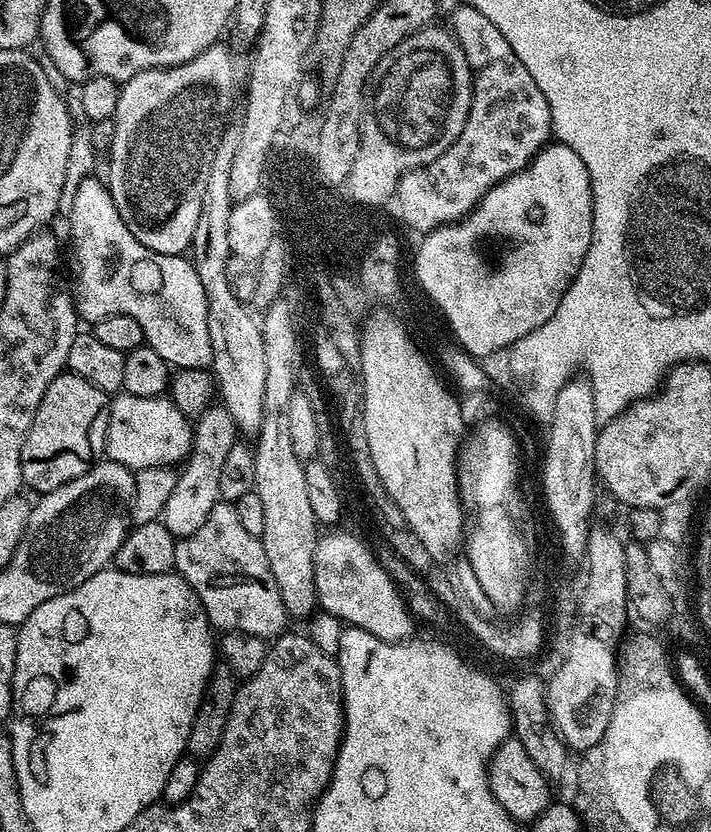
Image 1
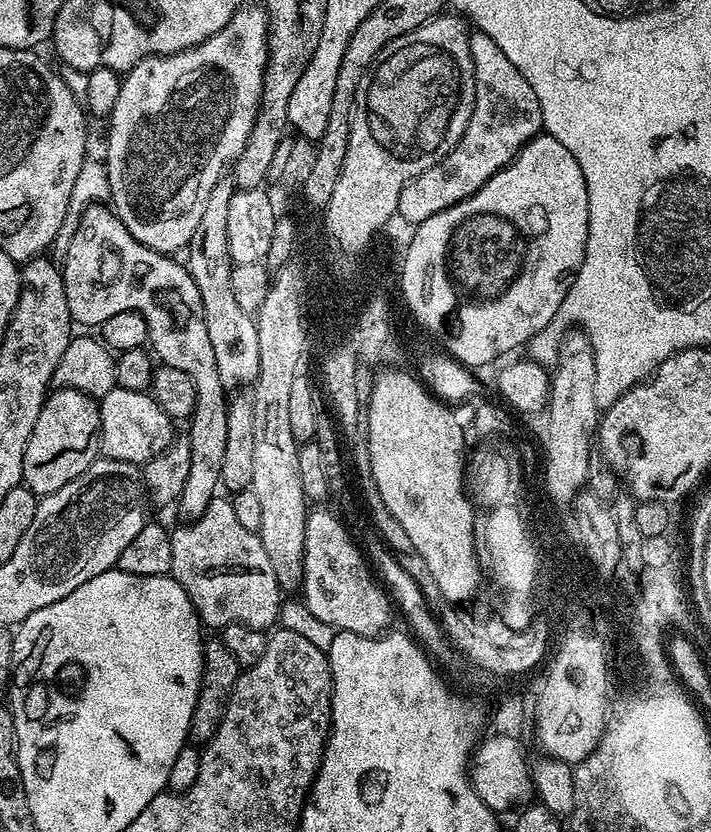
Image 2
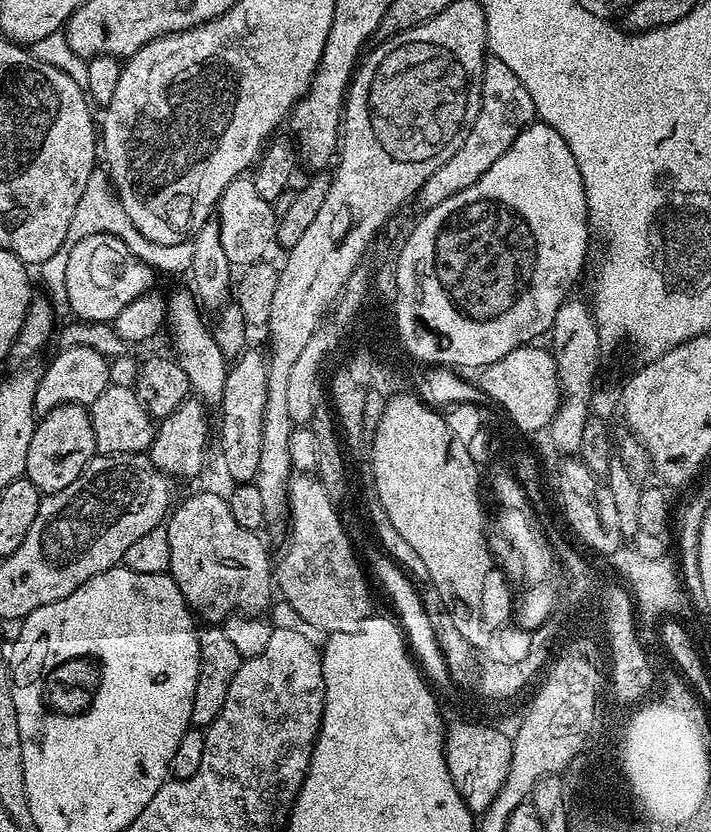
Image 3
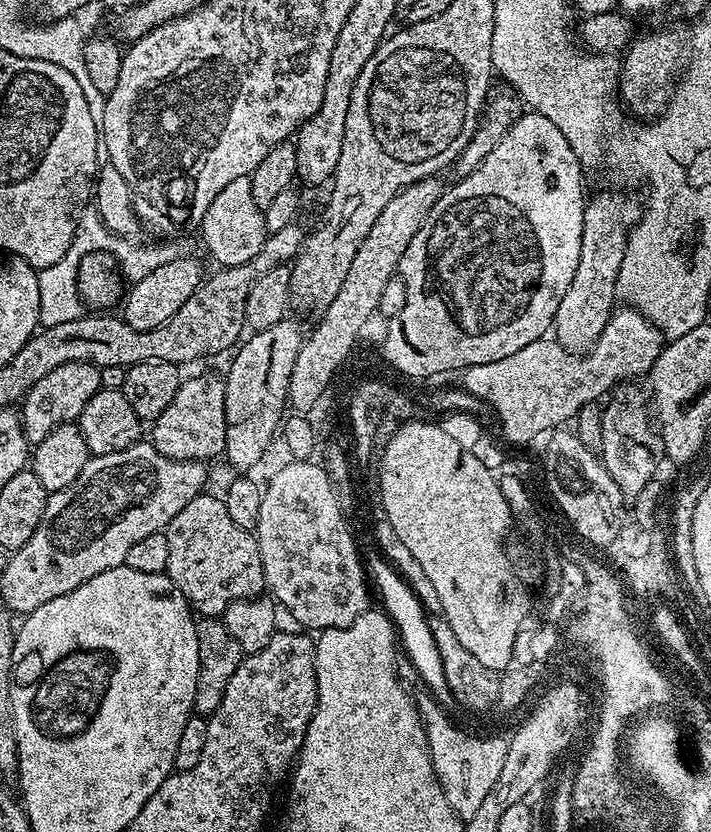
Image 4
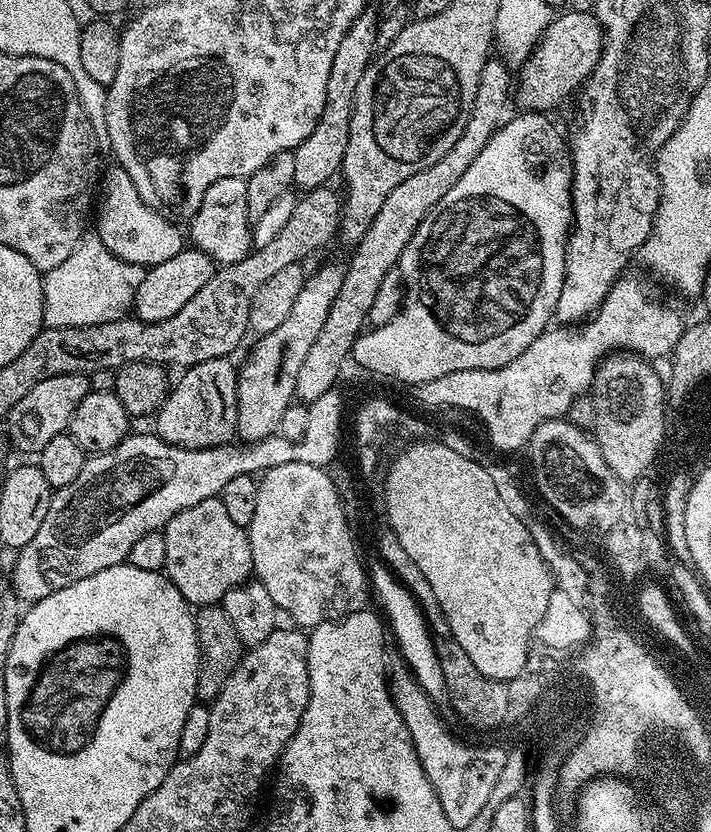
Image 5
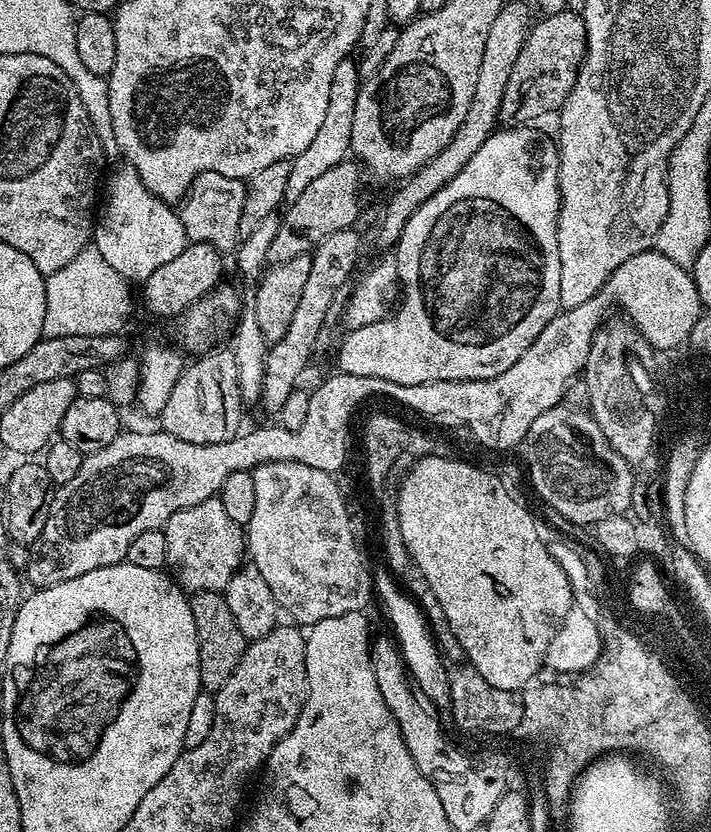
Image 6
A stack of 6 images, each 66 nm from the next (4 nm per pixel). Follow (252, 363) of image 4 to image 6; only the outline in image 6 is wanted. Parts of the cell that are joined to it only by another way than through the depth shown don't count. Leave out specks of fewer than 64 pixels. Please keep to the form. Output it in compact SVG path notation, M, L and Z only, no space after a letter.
M355 227L338 230L335 234L330 234L330 238L326 238L326 242L322 242L310 254L310 275L306 278L306 286L302 288L302 298L294 308L294 318L290 318L286 334L282 334L282 338L269 347L268 355L264 358L266 370L262 382L262 405L272 414L279 413L282 402L286 402L288 395L298 386L299 380L296 379L303 374L304 367L316 348L316 339L328 320L328 311L331 310L340 287L348 279L353 279L352 271L360 260L360 236L356 231Z

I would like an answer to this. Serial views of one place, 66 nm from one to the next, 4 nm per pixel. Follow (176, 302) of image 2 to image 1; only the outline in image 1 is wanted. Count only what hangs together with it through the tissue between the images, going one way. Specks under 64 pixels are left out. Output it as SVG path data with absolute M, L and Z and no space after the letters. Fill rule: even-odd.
M85 178L75 185L76 193L72 196L72 209L68 212L68 236L72 239L72 276L70 272L70 291L76 305L77 313L83 319L85 316L88 322L101 320L110 314L126 314L130 318L134 318L134 322L138 322L138 326L142 326L144 344L155 350L173 369L211 369L212 343L210 342L210 330L206 326L206 310L208 309L206 306L206 290L202 290L202 282L198 278L198 270L194 270L191 259L185 258L183 255L171 256L170 254L158 254L154 250L142 246L142 242L138 242L138 238L134 238L134 234L130 234L126 222L122 222L122 214L118 214L118 210L114 206L112 196L108 192L107 183L103 179L92 179ZM213 403L201 416L195 417L192 424L192 450L188 453L187 460L183 461L182 467L179 469L174 491L171 492L170 499L167 500L164 507L165 517L196 516L195 518L202 518L206 514L210 514L210 510L214 510L216 504L221 503L218 478L222 474L222 465L226 463L226 454L230 454L230 450L237 443L238 429L236 423L234 418L230 418L230 414L224 408L223 403Z

